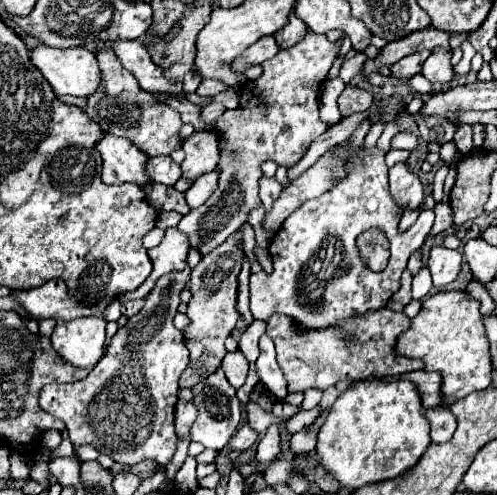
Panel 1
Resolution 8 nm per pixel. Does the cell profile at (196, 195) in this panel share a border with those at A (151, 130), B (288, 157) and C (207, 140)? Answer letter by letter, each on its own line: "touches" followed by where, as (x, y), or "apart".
A: apart
B: touches (213, 192)
C: touches (206, 173)

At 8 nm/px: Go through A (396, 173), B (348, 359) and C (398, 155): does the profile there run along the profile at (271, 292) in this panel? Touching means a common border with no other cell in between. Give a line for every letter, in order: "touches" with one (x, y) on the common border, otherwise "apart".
A: touches (390, 191)
B: touches (324, 327)
C: touches (385, 161)

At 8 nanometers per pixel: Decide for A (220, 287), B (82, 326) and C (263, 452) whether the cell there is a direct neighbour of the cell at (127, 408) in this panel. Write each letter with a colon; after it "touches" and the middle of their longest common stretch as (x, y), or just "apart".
A: touches (188, 358)
B: touches (99, 360)
C: apart

